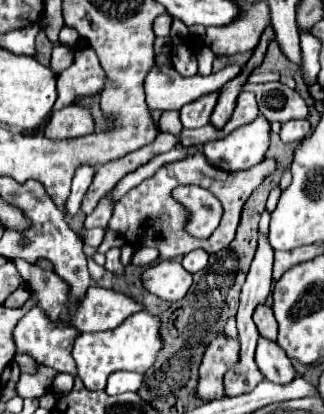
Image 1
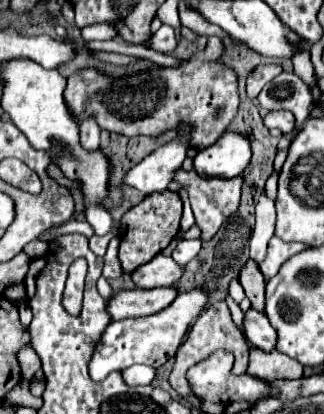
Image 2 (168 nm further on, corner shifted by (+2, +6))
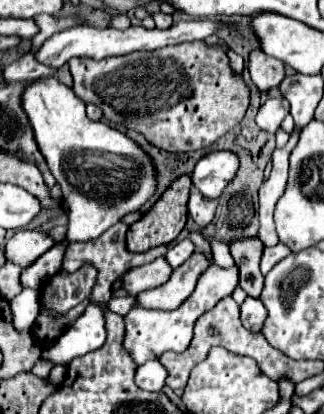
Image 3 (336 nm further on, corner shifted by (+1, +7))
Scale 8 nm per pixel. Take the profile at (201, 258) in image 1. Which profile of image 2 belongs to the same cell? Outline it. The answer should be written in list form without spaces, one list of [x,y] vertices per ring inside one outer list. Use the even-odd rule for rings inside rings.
[[[194,239],[194,241],[178,241],[178,245],[176,245],[174,253],[172,253],[174,261],[184,267],[188,261],[192,261],[196,257],[196,253],[200,251],[200,245],[202,245],[200,239]]]

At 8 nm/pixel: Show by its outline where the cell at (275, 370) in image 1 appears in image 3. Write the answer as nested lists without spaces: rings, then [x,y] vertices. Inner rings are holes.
[[[247,296],[241,304],[241,322],[251,332],[261,332],[261,326],[267,318],[267,310],[259,298]]]

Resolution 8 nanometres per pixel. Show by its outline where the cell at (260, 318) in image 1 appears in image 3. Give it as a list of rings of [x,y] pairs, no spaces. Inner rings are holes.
[[[235,238],[229,242],[231,256],[239,266],[239,286],[251,296],[259,298],[263,290],[263,274],[259,270],[259,260],[263,252],[261,240],[253,238]]]

